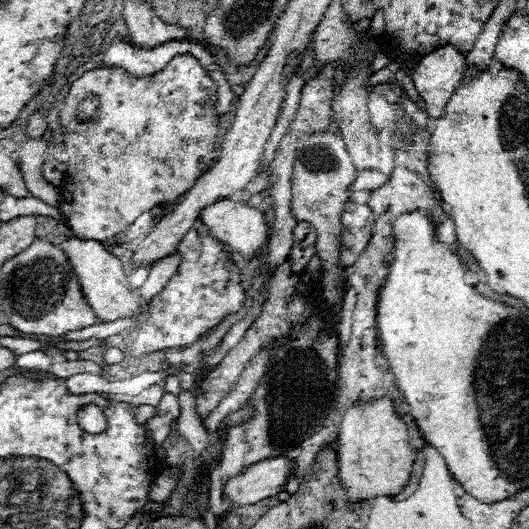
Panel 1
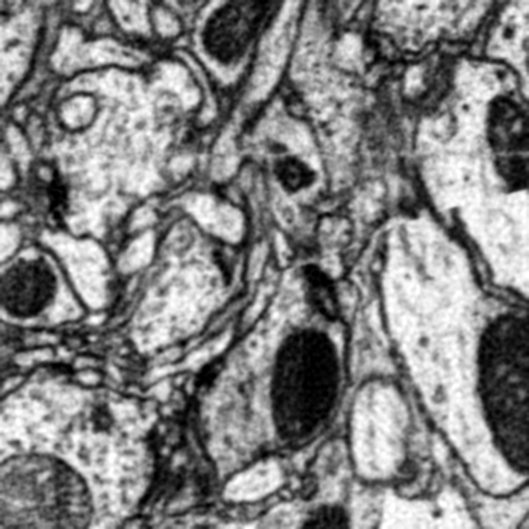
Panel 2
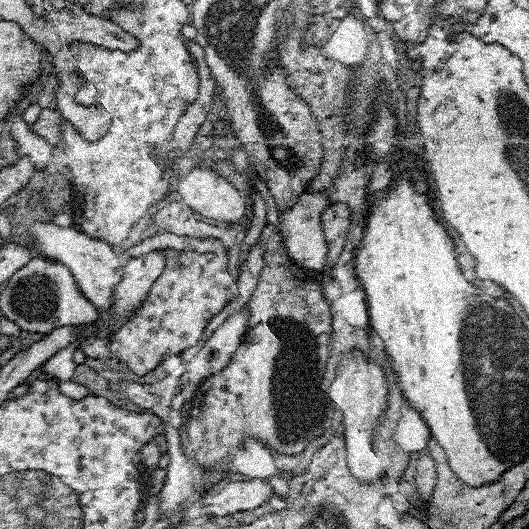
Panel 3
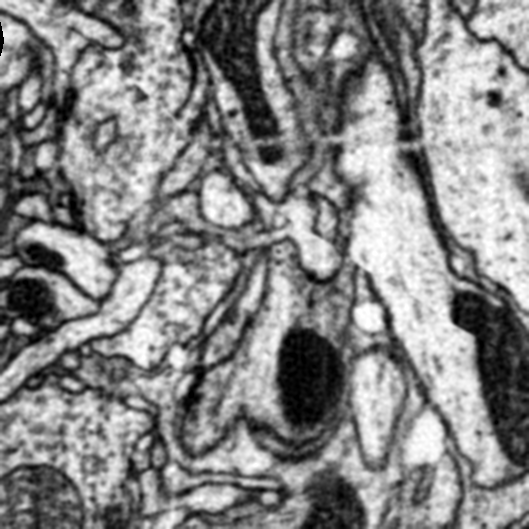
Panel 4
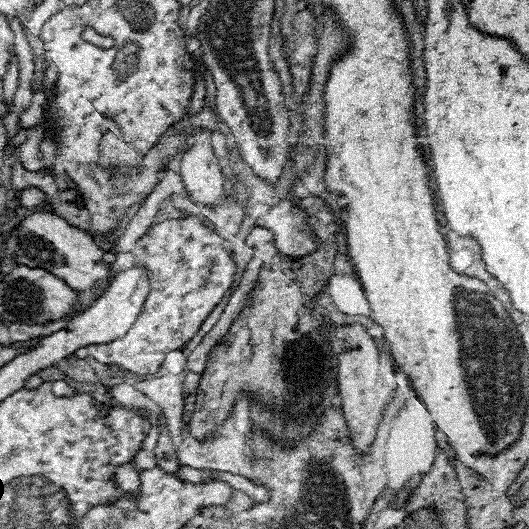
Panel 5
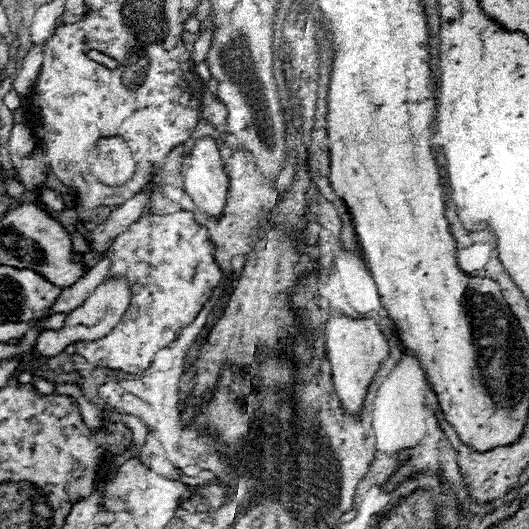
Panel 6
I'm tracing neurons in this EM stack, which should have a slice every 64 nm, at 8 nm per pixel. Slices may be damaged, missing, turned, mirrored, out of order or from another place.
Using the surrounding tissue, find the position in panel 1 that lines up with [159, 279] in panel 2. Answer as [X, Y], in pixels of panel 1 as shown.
[167, 281]

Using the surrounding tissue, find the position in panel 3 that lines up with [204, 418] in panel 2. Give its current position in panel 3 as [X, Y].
[201, 430]

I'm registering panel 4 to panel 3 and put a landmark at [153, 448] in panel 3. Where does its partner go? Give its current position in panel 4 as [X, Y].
[149, 446]

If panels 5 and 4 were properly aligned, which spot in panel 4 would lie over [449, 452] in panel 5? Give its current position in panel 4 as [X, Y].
[453, 442]

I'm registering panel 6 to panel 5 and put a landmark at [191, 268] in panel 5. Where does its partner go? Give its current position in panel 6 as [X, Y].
[179, 267]

